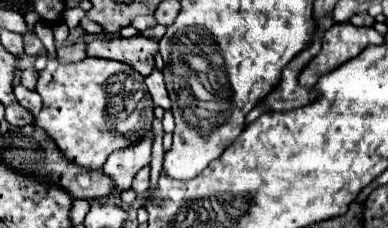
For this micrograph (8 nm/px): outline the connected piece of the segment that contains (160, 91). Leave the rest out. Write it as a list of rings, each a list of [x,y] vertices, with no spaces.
[[[155,69],[155,71],[145,79],[145,83],[147,83],[147,89],[149,89],[149,93],[151,93],[153,103],[155,103],[157,107],[163,107],[165,111],[169,111],[169,109],[171,109],[171,101],[169,101],[165,83],[163,83],[163,73]]]

